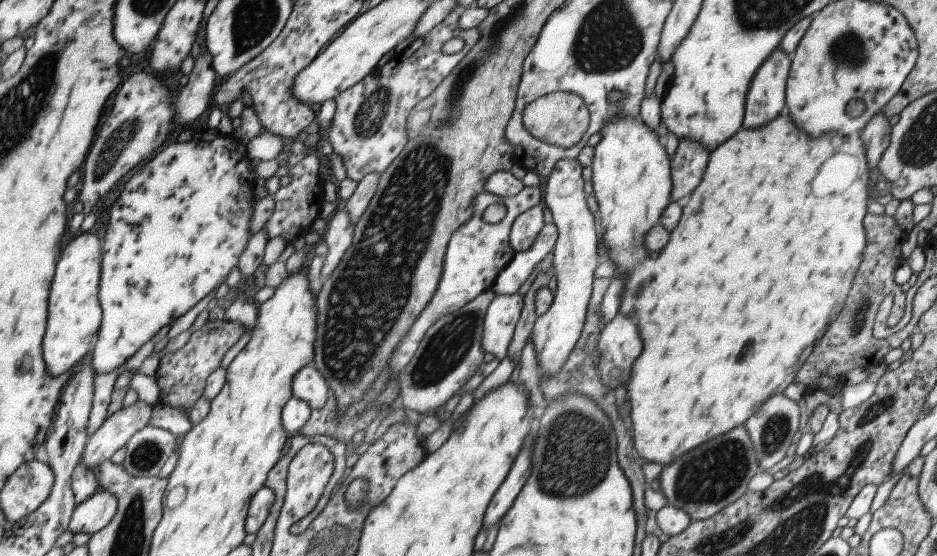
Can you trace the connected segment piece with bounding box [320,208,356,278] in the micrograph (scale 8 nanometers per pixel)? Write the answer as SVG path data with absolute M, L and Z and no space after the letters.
M345 208L336 211L330 218L320 240L327 246L325 261L320 270L321 278L327 278L331 274L344 252L351 246L355 223L349 220L349 214Z

